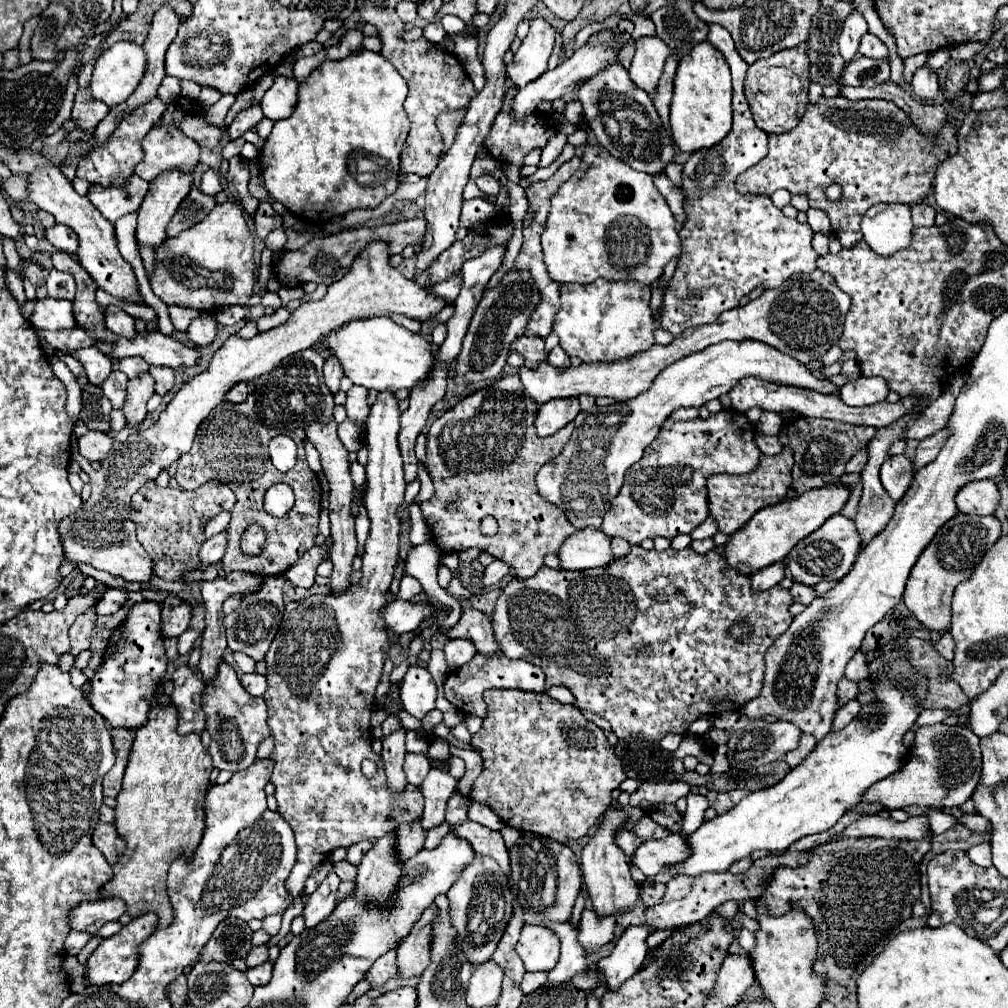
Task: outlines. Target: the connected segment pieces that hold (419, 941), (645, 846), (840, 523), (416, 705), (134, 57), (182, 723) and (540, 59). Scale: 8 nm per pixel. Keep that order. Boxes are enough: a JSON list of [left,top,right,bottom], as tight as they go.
[[397,906,437,978],[633,834,687,878],[787,514,859,584],[401,664,437,720],[91,42,145,108],[171,664,205,732],[505,18,555,88]]

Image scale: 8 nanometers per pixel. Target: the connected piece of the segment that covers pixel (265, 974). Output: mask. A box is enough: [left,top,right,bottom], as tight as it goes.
[247,962,273,986]

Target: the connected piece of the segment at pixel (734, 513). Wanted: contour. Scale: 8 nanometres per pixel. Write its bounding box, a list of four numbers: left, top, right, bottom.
[707,446,793,534]

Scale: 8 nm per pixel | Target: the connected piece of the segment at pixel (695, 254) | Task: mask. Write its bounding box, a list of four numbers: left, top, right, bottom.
[661,24,819,336]

